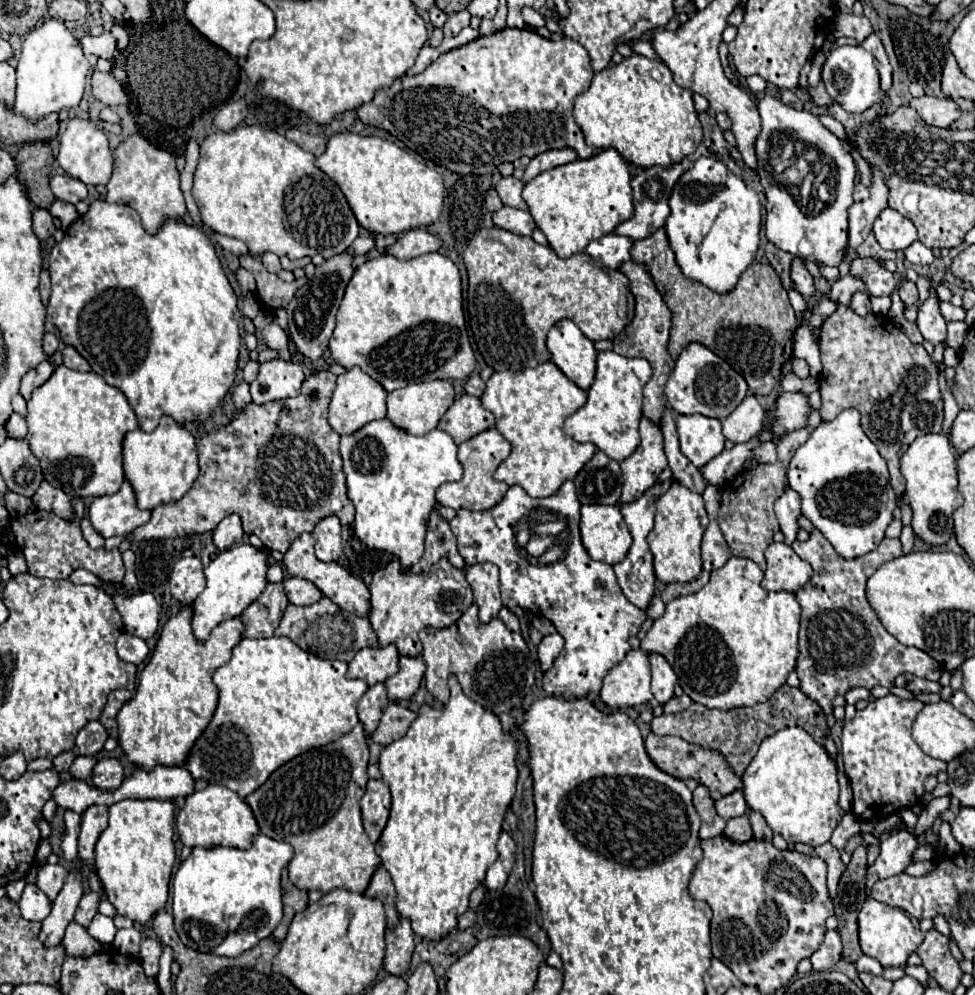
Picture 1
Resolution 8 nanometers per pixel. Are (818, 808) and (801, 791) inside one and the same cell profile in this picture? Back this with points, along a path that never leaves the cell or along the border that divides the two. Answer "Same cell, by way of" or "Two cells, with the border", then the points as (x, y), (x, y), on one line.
Same cell, by way of (810, 796)

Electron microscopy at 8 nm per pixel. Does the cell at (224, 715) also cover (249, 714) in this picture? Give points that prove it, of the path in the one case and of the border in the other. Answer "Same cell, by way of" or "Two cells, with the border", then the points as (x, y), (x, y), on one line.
Same cell, by way of (238, 708)

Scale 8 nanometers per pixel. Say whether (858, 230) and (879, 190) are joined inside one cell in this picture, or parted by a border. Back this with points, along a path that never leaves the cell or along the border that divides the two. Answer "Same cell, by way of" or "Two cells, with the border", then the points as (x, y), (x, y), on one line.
Same cell, by way of (857, 228), (867, 223)

